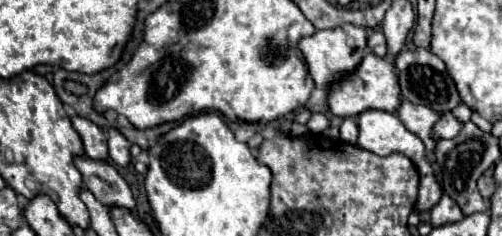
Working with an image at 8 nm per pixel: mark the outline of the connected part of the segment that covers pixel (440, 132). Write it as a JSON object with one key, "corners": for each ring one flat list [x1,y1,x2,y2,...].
{"corners":[[443,113,439,117,439,121,435,123,435,127,431,131,431,137,435,141,439,141,439,139,453,139,459,131,461,131,461,123,453,117,453,113]]}

